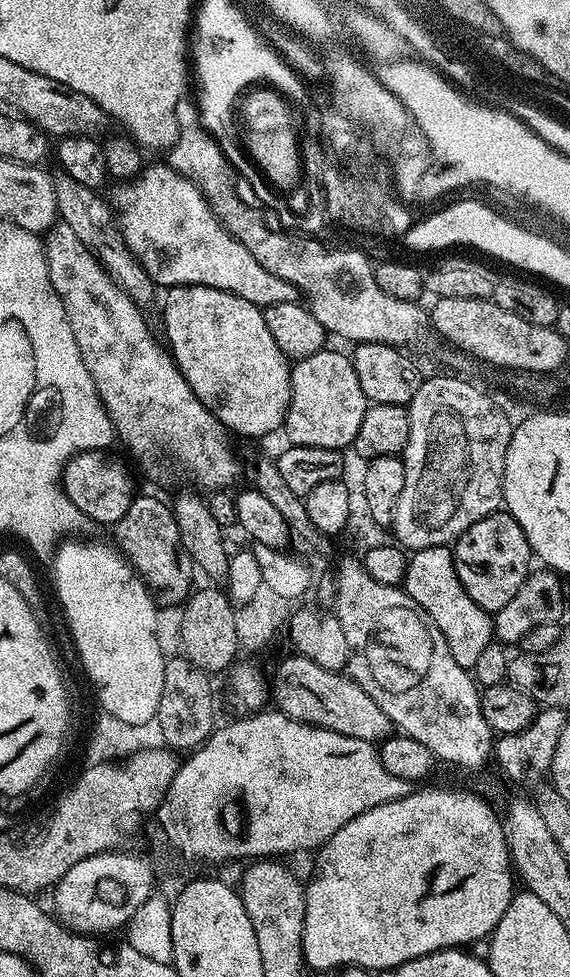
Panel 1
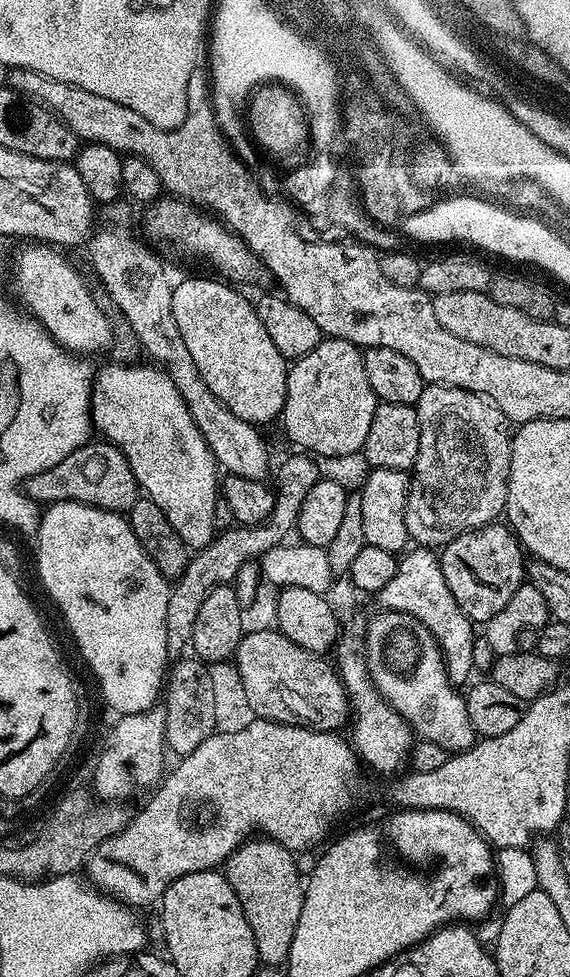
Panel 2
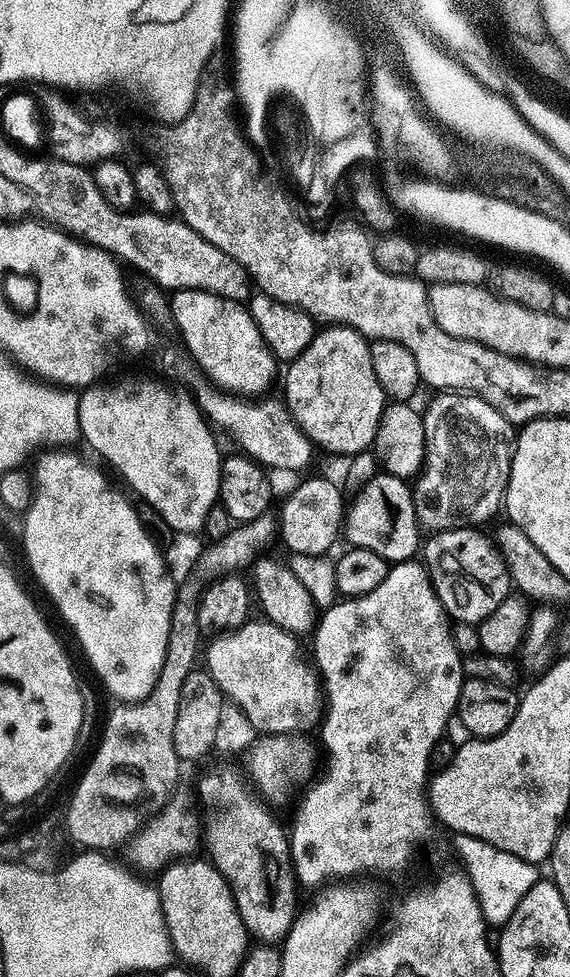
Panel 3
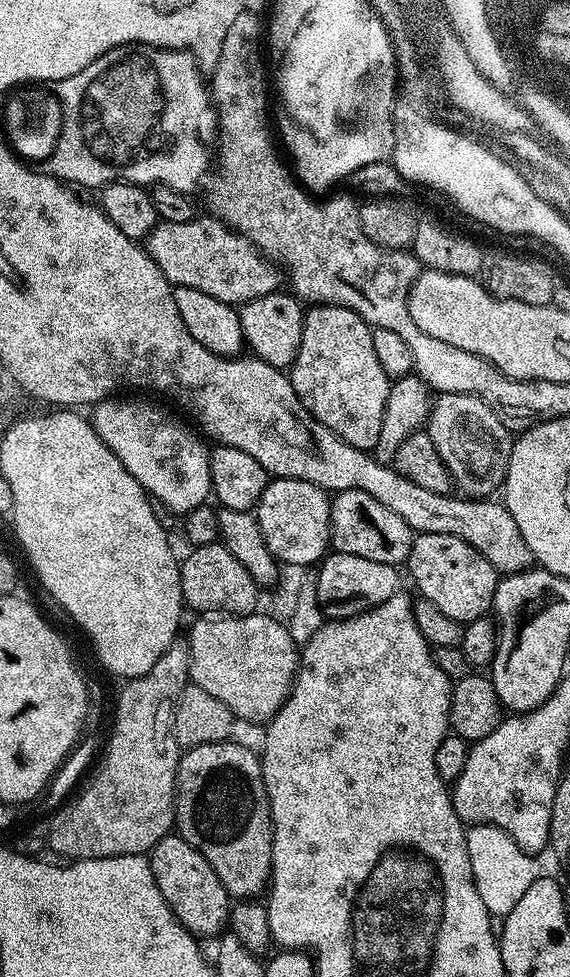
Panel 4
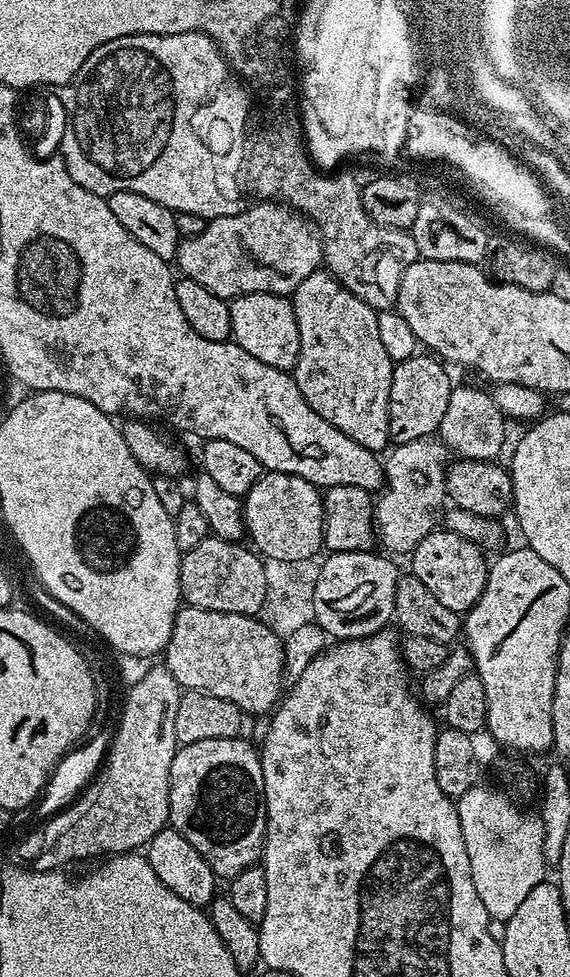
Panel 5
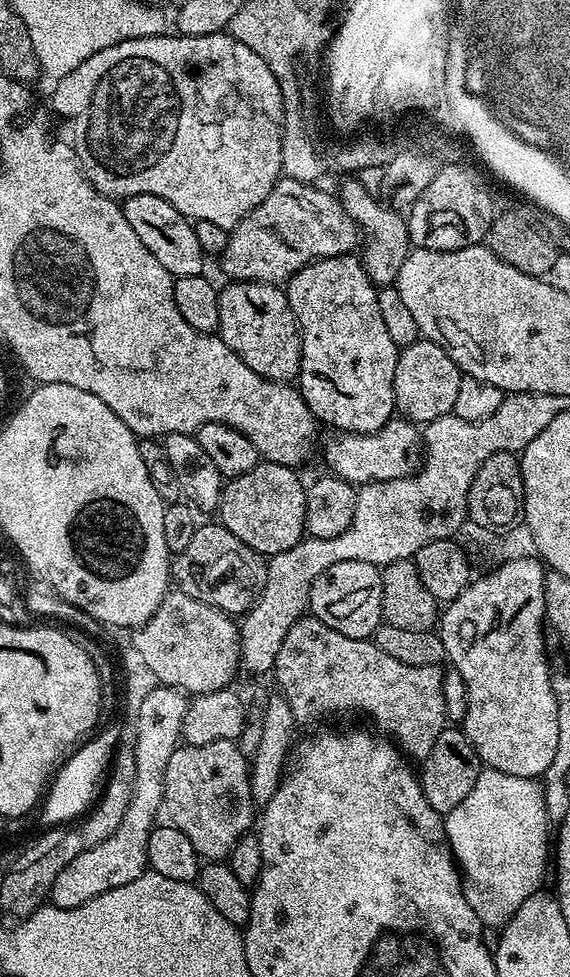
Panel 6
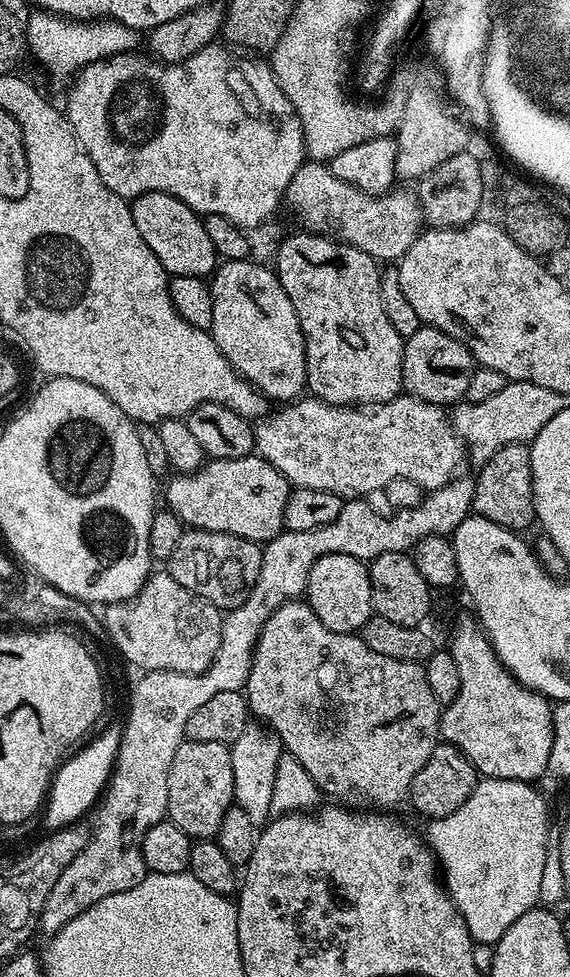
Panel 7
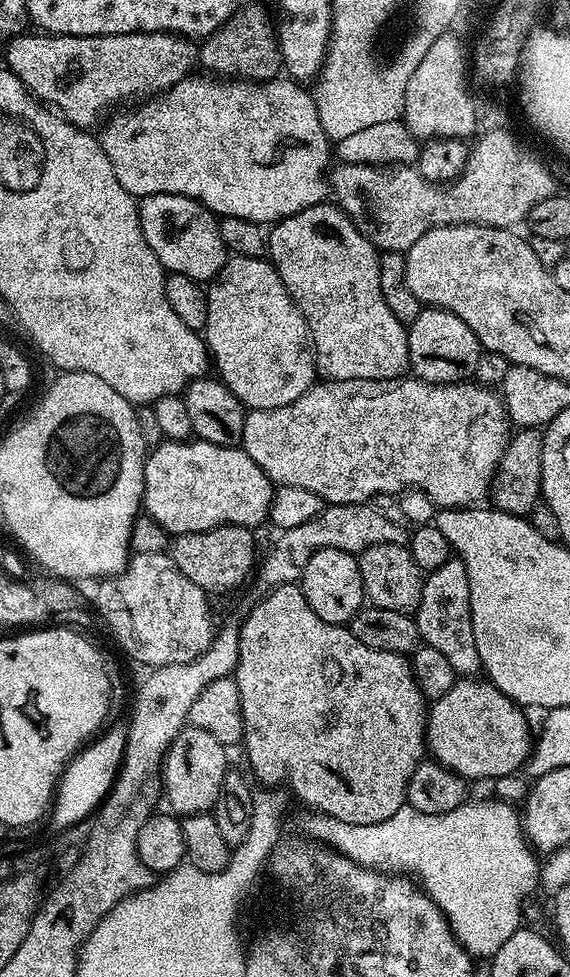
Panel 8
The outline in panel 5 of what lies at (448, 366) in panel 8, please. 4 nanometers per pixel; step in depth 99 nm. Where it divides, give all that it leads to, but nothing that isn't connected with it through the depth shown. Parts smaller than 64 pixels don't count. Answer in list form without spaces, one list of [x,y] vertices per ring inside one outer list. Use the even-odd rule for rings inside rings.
[[[417,354],[397,361],[393,365],[388,407],[388,434],[395,445],[432,436],[439,429],[454,387],[445,369],[447,370],[447,367],[430,354]]]

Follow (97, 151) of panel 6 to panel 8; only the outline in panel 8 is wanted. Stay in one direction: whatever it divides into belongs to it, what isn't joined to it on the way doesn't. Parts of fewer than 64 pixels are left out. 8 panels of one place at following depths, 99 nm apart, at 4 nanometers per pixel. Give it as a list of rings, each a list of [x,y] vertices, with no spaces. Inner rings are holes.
[[[204,74],[196,75],[189,75],[187,80],[178,82],[168,91],[162,92],[158,96],[145,99],[127,110],[117,111],[115,113],[117,116],[113,120],[106,121],[104,129],[102,129],[103,124],[99,129],[98,139],[102,150],[106,154],[106,158],[110,158],[110,166],[114,166],[114,174],[118,178],[118,182],[122,182],[122,186],[131,196],[143,198],[154,194],[178,194],[191,200],[197,200],[199,204],[216,213],[217,217],[233,216],[259,226],[271,226],[278,220],[285,220],[288,216],[298,214],[303,208],[325,203],[327,196],[324,195],[330,192],[330,184],[326,179],[326,173],[330,168],[328,163],[331,160],[333,163],[334,160],[334,144],[333,141],[328,139],[325,130],[322,128],[322,123],[319,121],[319,110],[316,101],[313,99],[313,93],[303,83],[291,78],[245,82],[231,78],[225,80],[220,78],[212,79]]]

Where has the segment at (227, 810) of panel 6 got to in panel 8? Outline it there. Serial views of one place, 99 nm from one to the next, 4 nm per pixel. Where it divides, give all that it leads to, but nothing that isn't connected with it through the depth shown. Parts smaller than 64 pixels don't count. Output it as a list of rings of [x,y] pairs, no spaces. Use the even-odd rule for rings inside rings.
[[[185,726],[176,735],[174,742],[162,763],[162,780],[164,776],[164,796],[177,817],[193,816],[199,812],[211,813],[218,802],[224,776],[230,770],[225,745],[218,742],[206,730]]]

